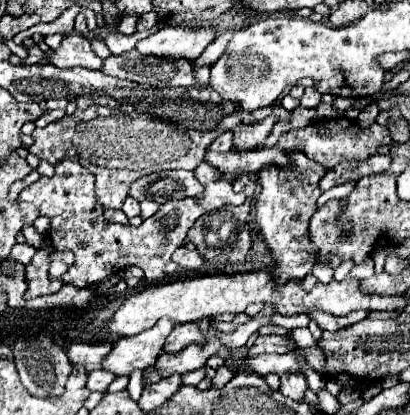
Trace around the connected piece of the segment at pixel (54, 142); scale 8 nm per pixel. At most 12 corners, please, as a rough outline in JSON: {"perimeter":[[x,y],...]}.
{"perimeter":[[94,104],[32,132],[28,152],[78,160],[98,202],[134,180],[194,170],[214,130]]}

